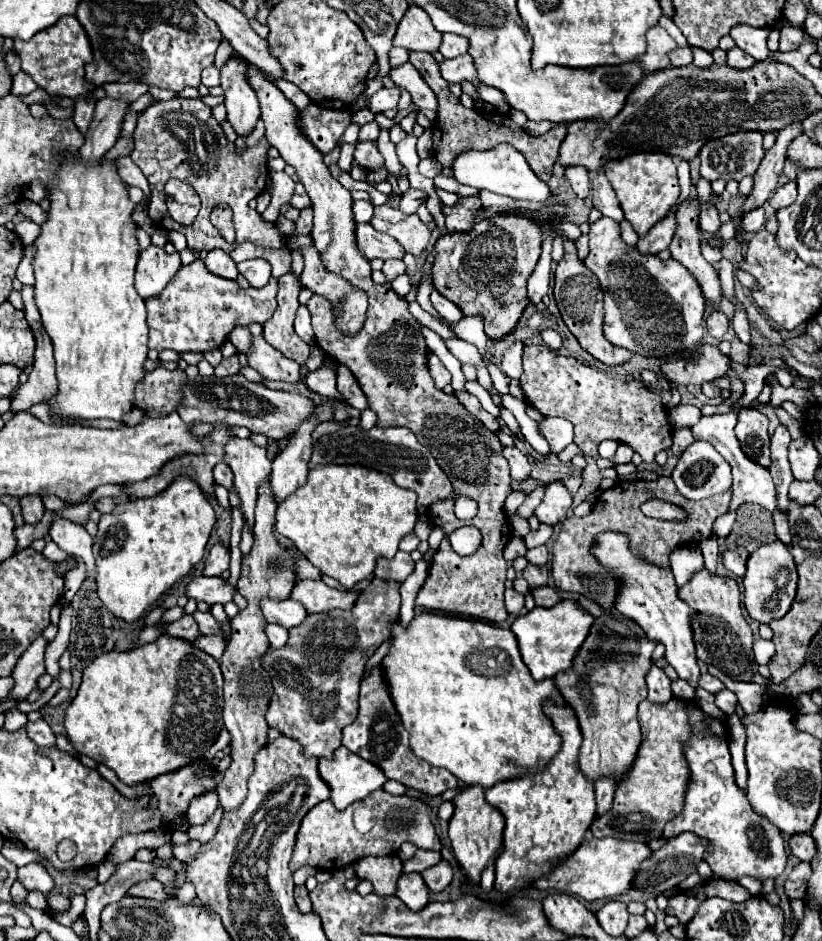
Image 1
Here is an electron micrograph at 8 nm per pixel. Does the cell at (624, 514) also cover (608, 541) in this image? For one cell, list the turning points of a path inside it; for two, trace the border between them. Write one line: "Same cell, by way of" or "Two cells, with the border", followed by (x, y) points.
Two cells, with the border (606, 569), (591, 554), (594, 537), (600, 533), (606, 531), (625, 533), (629, 536), (630, 547), (634, 553)

